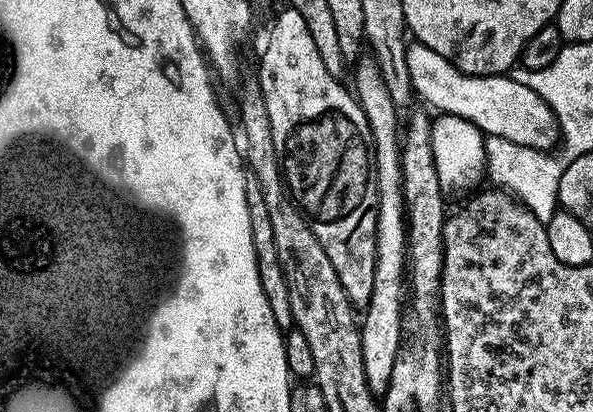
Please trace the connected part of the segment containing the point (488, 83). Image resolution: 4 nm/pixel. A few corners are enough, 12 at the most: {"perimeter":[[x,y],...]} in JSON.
{"perimeter":[[412,40],[409,79],[446,116],[551,151],[549,103],[514,76],[462,73]]}

